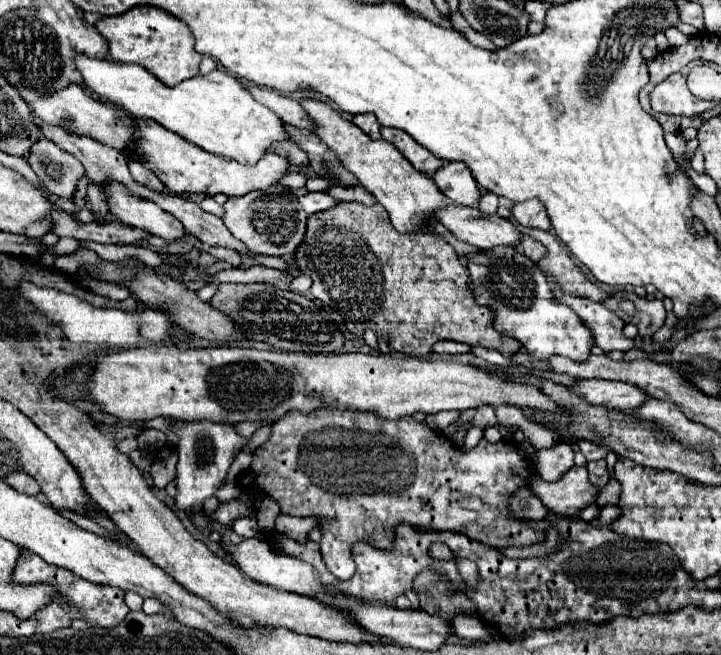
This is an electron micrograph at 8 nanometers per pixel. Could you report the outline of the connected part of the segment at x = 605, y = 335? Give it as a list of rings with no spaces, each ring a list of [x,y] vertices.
[[[549,282],[551,290],[555,294],[555,298],[563,304],[567,304],[581,320],[583,324],[591,330],[595,344],[605,350],[631,350],[633,348],[633,340],[623,338],[621,328],[623,328],[623,320],[607,310],[603,304],[599,302],[591,302],[591,298],[575,298],[575,294],[563,294],[563,290],[559,290],[559,286],[555,286],[555,282]]]

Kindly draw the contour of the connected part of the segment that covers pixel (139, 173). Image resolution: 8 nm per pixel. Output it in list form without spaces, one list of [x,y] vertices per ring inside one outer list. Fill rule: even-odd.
[[[129,160],[129,170],[131,170],[131,176],[143,184],[143,186],[151,186],[153,190],[161,192],[161,190],[167,190],[163,186],[163,182],[159,182],[159,178],[155,178],[155,172],[153,170],[147,170],[147,166],[143,166],[143,162],[135,162],[135,160]]]

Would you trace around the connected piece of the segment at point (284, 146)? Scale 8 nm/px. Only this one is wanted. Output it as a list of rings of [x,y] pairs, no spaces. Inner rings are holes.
[[[283,140],[283,142],[275,142],[275,146],[271,146],[271,152],[289,158],[291,164],[307,164],[307,156],[305,152],[299,150],[299,146],[295,146],[291,140]]]

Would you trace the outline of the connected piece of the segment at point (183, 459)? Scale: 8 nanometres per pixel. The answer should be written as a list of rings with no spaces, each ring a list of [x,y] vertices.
[[[177,422],[173,430],[179,434],[179,464],[177,464],[177,510],[191,514],[195,506],[201,506],[207,498],[215,496],[215,492],[223,486],[227,472],[231,468],[237,452],[247,444],[245,438],[237,436],[231,424],[213,424],[213,422]]]

